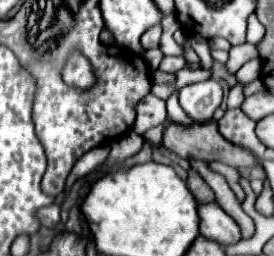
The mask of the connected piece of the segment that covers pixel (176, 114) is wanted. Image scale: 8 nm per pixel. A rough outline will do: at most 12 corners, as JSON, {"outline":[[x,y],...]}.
{"outline":[[176,92],[166,100],[168,122],[192,126],[196,122],[182,110]]}

